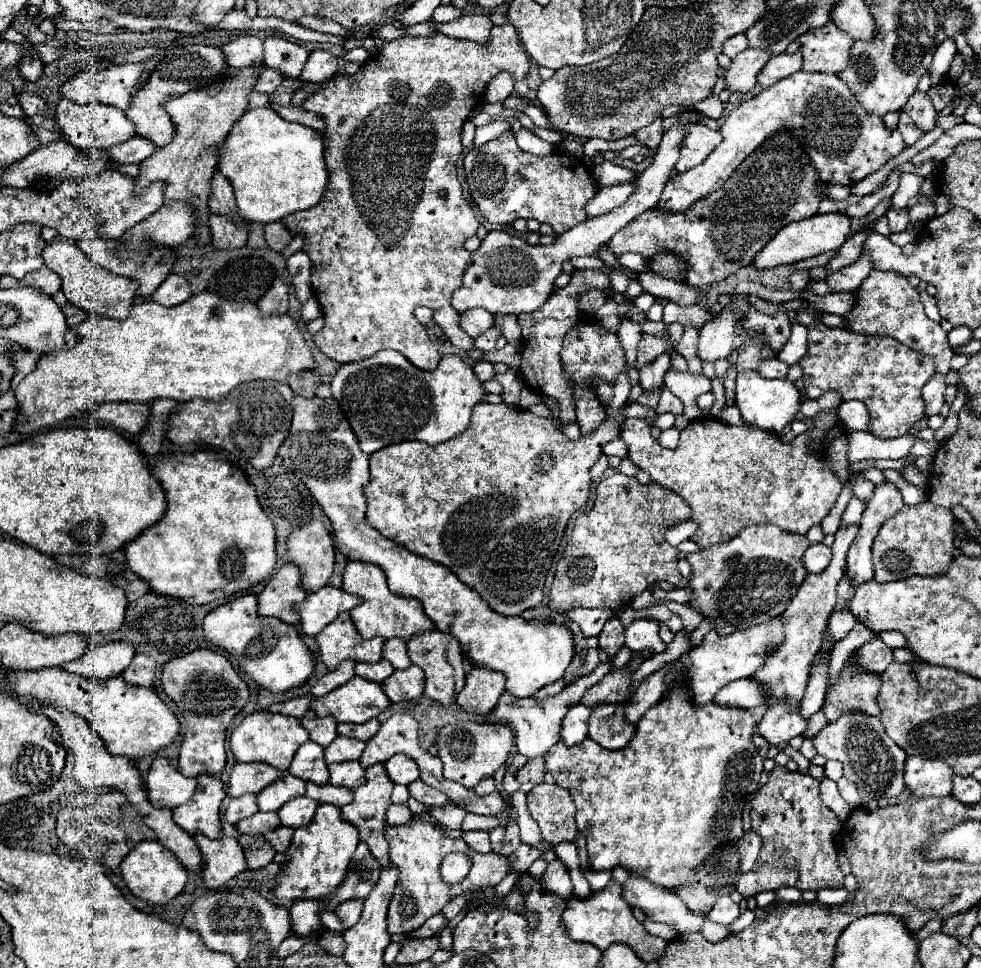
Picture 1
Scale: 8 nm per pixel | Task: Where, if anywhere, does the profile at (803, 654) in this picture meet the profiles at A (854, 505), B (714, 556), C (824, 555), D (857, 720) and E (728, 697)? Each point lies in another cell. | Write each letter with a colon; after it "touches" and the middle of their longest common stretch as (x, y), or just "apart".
A: touches (850, 524)
B: touches (794, 595)
C: touches (826, 567)
D: apart
E: touches (762, 686)

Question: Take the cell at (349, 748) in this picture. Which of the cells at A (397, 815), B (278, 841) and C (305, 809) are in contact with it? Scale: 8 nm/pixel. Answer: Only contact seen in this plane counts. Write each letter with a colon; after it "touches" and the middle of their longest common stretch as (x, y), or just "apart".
A: apart
B: apart
C: apart

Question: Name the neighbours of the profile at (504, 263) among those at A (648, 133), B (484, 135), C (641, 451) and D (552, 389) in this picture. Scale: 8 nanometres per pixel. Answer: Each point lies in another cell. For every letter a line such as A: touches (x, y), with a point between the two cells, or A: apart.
A: touches (660, 141)
B: apart
C: apart
D: touches (538, 307)

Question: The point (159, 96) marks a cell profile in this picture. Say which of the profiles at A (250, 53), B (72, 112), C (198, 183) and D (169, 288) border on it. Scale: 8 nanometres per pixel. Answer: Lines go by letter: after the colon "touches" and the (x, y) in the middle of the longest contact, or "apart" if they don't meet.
A: touches (223, 56)
B: touches (131, 121)
C: touches (180, 95)
D: apart

